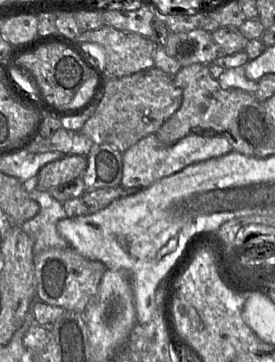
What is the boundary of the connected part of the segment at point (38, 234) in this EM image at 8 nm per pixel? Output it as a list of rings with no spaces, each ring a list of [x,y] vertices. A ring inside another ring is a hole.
[[[38,187],[28,193],[40,208],[35,217],[20,225],[33,239],[33,256],[49,248],[60,249],[69,246],[57,231],[57,223],[67,217],[63,204]]]

